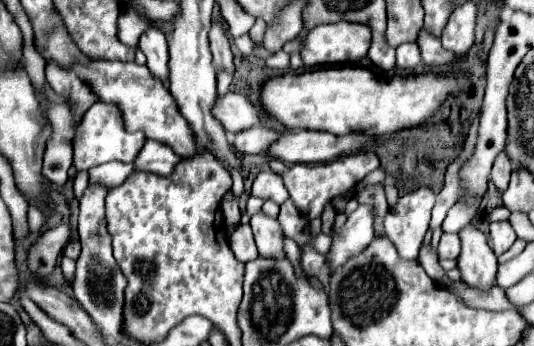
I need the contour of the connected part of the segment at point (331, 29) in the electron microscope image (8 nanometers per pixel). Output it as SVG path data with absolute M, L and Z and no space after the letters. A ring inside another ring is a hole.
M356 22L322 24L308 32L300 56L306 68L356 64L368 54L370 40L372 30L366 24Z

